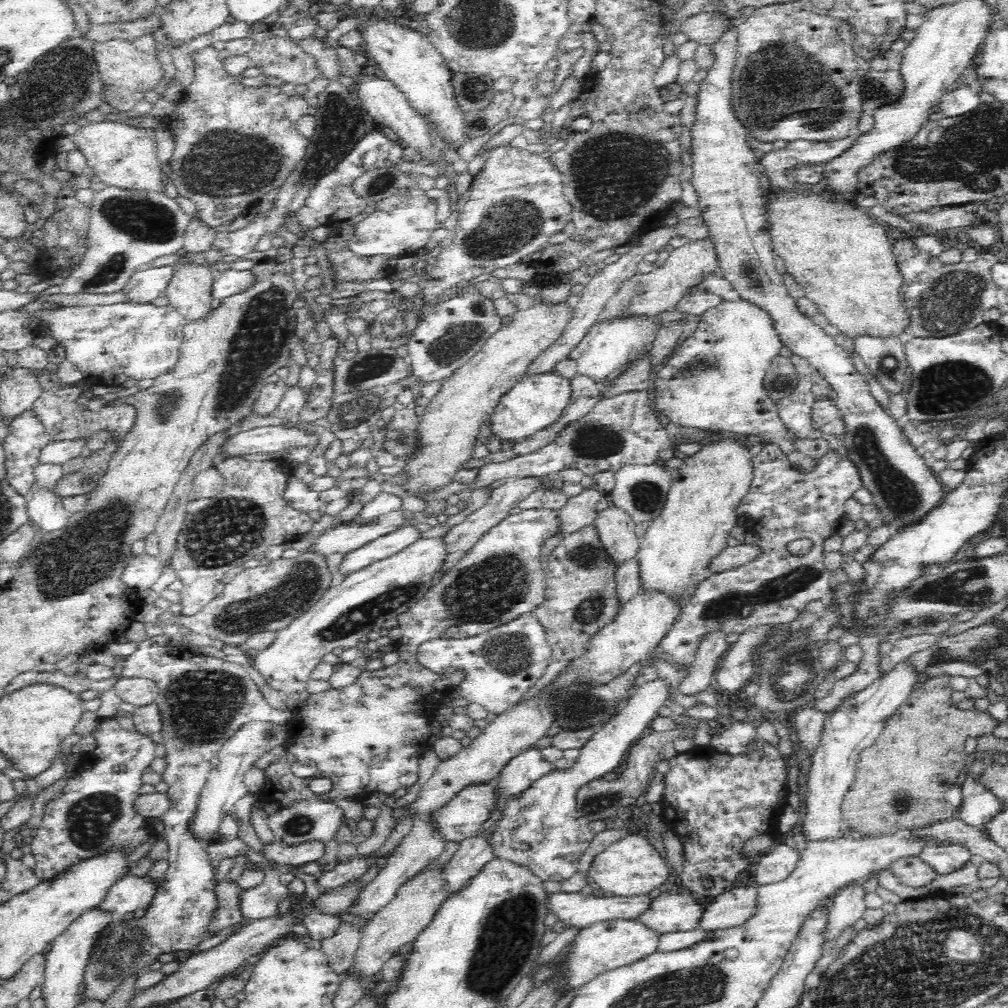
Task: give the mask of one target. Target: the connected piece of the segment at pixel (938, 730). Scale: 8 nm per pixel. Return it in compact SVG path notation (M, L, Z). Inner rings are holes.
M940 674L924 679L912 692L911 698L888 717L881 733L874 742L860 751L854 782L846 791L841 804L842 819L852 829L868 837L879 832L901 833L930 826L952 816L952 805L945 799L945 792L960 783L971 755L966 753L966 740L986 736L1000 723L992 716L971 710L958 709L952 701L951 676Z

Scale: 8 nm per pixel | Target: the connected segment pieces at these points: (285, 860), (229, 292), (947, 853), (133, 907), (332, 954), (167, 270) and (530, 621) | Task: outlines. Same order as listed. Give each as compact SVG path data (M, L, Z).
M273 841L269 845L264 844L262 850L264 858L288 866L304 866L316 862L324 853L325 844L322 841L303 842L294 846L284 846Z
M213 270L212 299L225 300L254 284L254 277L250 270Z
M934 842L926 843L918 856L934 865L940 875L954 872L976 858L966 846Z
M126 875L118 880L106 894L106 899L98 908L108 909L121 917L128 912L141 914L150 908L157 891L157 880L146 876Z
M343 922L336 936L317 942L317 947L329 958L330 968L341 977L352 968L354 954L360 946L361 933L351 924Z
M181 259L173 266L137 270L121 291L126 296L126 303L147 304L160 297L160 292L170 283L173 270L182 263L186 261Z
M522 614L515 622L505 624L473 638L435 639L420 646L417 660L435 673L464 670L465 680L458 686L460 696L470 703L484 707L497 716L514 707L546 670L552 650L544 628L534 614Z

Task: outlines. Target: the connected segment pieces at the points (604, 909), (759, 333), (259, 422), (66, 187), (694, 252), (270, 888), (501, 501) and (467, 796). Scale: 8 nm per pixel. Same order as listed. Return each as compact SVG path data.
M560 892L551 893L550 909L558 915L558 920L574 926L578 929L585 929L597 922L615 921L615 920L636 920L644 915L648 910L651 910L652 896L648 894L642 896L584 896L578 892L576 894L566 894Z
M740 299L722 301L706 310L698 319L696 330L670 353L653 374L651 391L655 395L655 410L680 427L750 435L754 441L778 445L786 455L796 451L794 442L799 436L793 434L782 422L777 403L766 394L763 383L771 360L783 346L770 313L756 303Z
M299 383L288 387L276 410L265 415L250 415L240 424L241 432L264 426L282 426L286 422L294 422L302 427L305 423L299 417L299 412L305 405L305 398L306 392Z
M72 182L63 184L55 200L54 214L45 220L44 227L41 228L42 234L49 235L56 244L56 251L48 247L40 249L37 259L29 267L32 268L32 272L42 281L48 281L53 276L62 276L65 280L68 279L72 270L81 262L85 250L87 250L87 236L92 213L89 206L84 206L78 202L76 192Z
M709 238L700 241L689 241L688 244L670 251L664 264L646 274L636 273L620 284L614 297L604 305L597 316L595 324L614 322L620 318L654 318L680 303L690 289L702 282L702 275L720 270L713 242Z
M268 869L260 884L242 892L242 916L248 915L252 920L280 916L278 903L288 898L290 893L288 885L280 883L278 871Z
M525 476L525 477L513 477L504 484L500 484L498 488L494 488L491 491L490 496L487 498L486 504L471 512L462 522L450 527L447 533L444 535L446 543L448 543L448 560L444 562L444 568L438 576L442 576L446 569L454 566L454 563L469 549L482 538L482 535L486 534L490 528L494 528L496 524L502 522L510 514L510 510L517 506L517 504L528 498L532 492L542 487L542 477L537 476Z
M493 782L476 784L460 790L450 804L446 804L436 814L430 814L430 819L440 827L444 841L459 843L483 826L493 814L494 805Z

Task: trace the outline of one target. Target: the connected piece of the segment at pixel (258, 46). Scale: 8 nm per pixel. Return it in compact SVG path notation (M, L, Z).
M263 21L249 24L249 37L254 41L253 47L242 56L229 56L223 60L223 67L230 76L244 74L252 67L258 67L263 75L276 76L284 82L291 82L295 85L308 84L308 82L322 76L321 70L316 65L316 60L308 51L287 37L274 36L270 25L270 23Z

